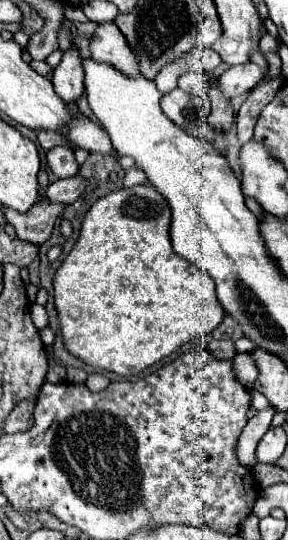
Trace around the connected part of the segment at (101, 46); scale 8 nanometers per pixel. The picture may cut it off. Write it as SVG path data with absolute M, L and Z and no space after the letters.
M99 23L95 33L91 35L91 57L101 61L101 63L109 63L115 69L119 69L125 75L137 77L139 75L139 67L137 67L137 59L131 53L129 45L125 43L125 37L121 35L121 31L115 27L115 23Z

